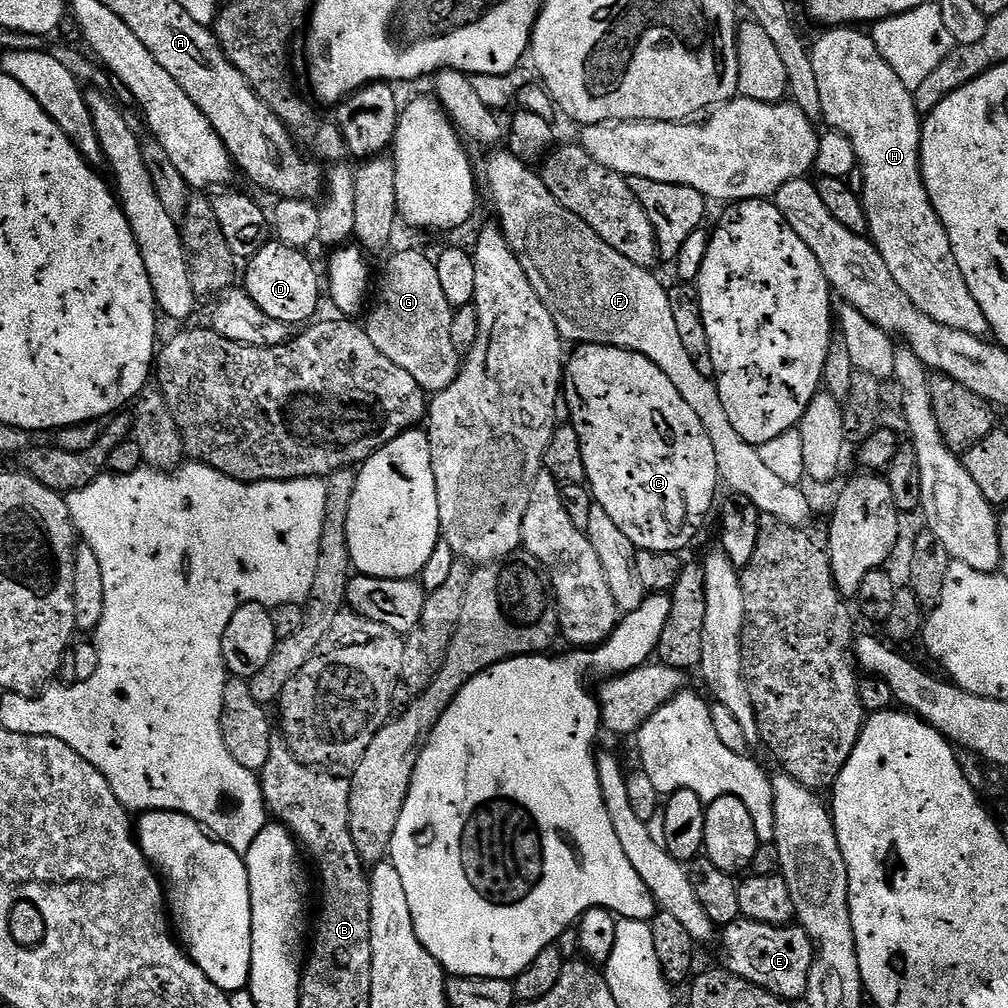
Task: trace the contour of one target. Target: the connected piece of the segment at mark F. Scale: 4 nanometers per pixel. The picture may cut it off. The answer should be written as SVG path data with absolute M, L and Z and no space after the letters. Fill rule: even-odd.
M496 150L491 153L488 165L482 172L482 180L488 183L488 192L492 195L492 200L496 203L496 216L500 232L506 238L510 250L516 258L530 286L538 294L542 306L550 312L550 318L554 318L554 326L558 326L561 337L573 345L582 344L601 344L602 346L614 346L622 350L630 350L650 358L670 382L674 382L678 394L682 394L682 399L690 410L694 410L694 415L702 421L702 426L706 430L706 435L710 438L710 443L714 445L714 458L718 458L718 474L720 482L729 493L750 498L754 506L758 506L760 513L766 516L773 516L787 524L797 526L807 525L808 515L812 512L812 504L808 501L808 496L803 492L803 487L782 482L782 478L775 476L766 465L762 463L759 447L746 438L738 435L738 430L730 426L730 417L722 406L722 398L718 398L715 379L706 374L702 374L690 362L690 354L686 354L686 346L682 346L682 338L678 335L678 329L674 323L672 311L670 311L670 298L668 288L660 285L660 280L647 268L638 266L630 262L614 246L602 242L586 222L582 222L566 206L562 206L546 190L544 177L539 171L533 170L527 163L520 161L511 155L507 150Z

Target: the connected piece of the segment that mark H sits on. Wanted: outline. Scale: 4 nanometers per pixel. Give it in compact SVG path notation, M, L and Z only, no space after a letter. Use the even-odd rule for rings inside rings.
M832 26L821 32L824 33L817 38L816 45L814 43L811 45L810 51L814 75L818 78L818 91L822 97L823 123L825 125L828 124L827 127L831 131L841 132L854 146L859 175L864 175L862 199L864 202L864 213L868 219L867 235L872 243L876 245L878 254L882 254L882 262L886 262L887 268L890 269L890 274L894 274L894 282L902 288L903 293L906 294L906 298L910 298L910 302L914 302L914 306L918 306L918 310L922 310L922 314L934 318L934 322L940 322L942 326L950 326L954 330L962 330L966 334L972 334L981 338L987 337L990 329L986 322L986 314L982 314L978 302L974 302L974 294L970 294L970 286L966 286L966 278L962 278L962 270L958 270L958 262L954 258L954 250L950 246L950 238L946 234L946 230L942 226L942 222L930 202L930 194L924 185L924 176L920 173L922 116L916 110L916 101L913 93L906 86L902 86L902 78L898 78L898 74L894 74L894 70L890 70L886 58L882 58L882 54L878 54L878 46L874 46L872 37L867 31L857 30L852 26Z

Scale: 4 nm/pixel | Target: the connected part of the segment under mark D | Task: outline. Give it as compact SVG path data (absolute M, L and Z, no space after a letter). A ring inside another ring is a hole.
M269 242L247 261L245 268L248 269L242 272L243 291L264 311L265 316L289 326L307 325L320 304L320 292L322 296L322 276L316 273L315 266L304 256L307 255L301 249Z

